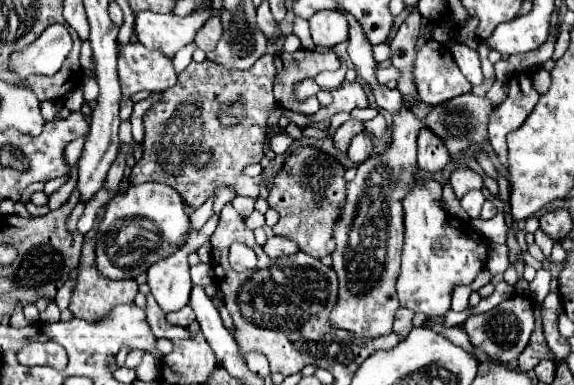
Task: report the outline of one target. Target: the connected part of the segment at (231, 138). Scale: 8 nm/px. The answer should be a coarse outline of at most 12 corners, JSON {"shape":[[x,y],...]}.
{"shape":[[273,54],[191,62],[143,114],[129,182],[197,210],[259,198]]}

